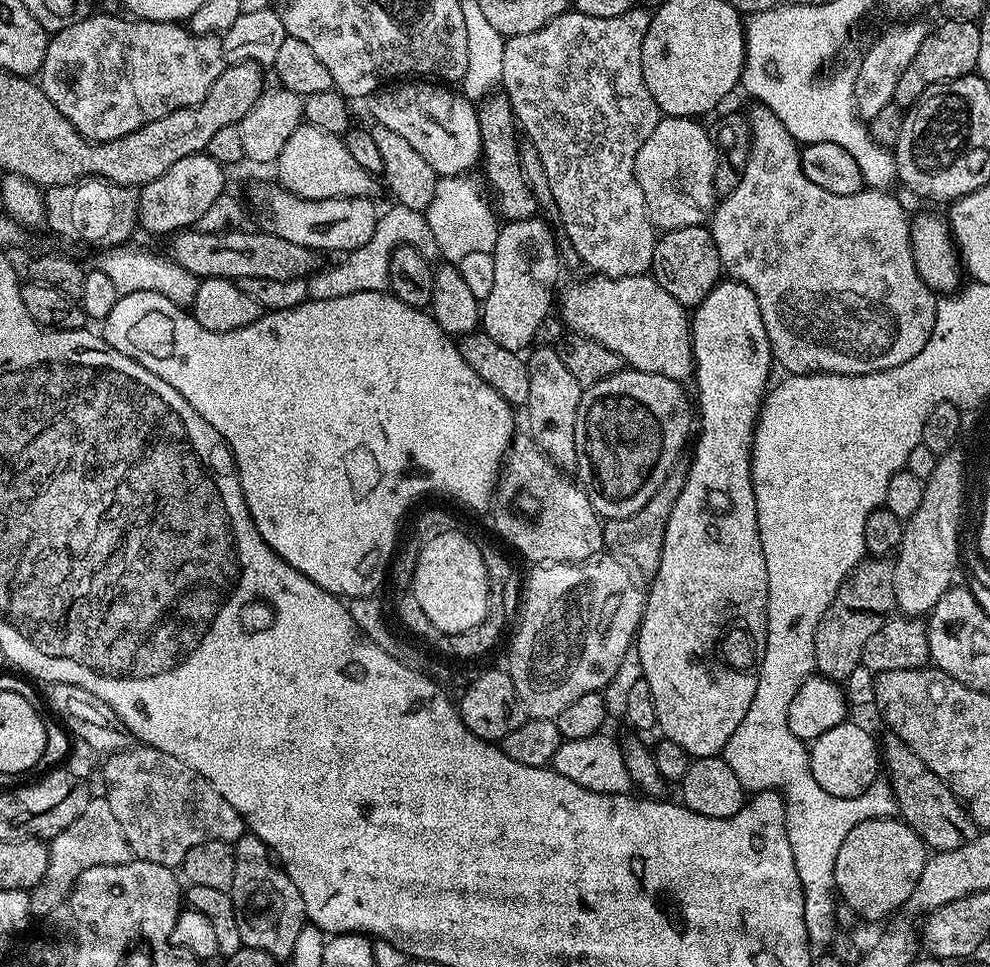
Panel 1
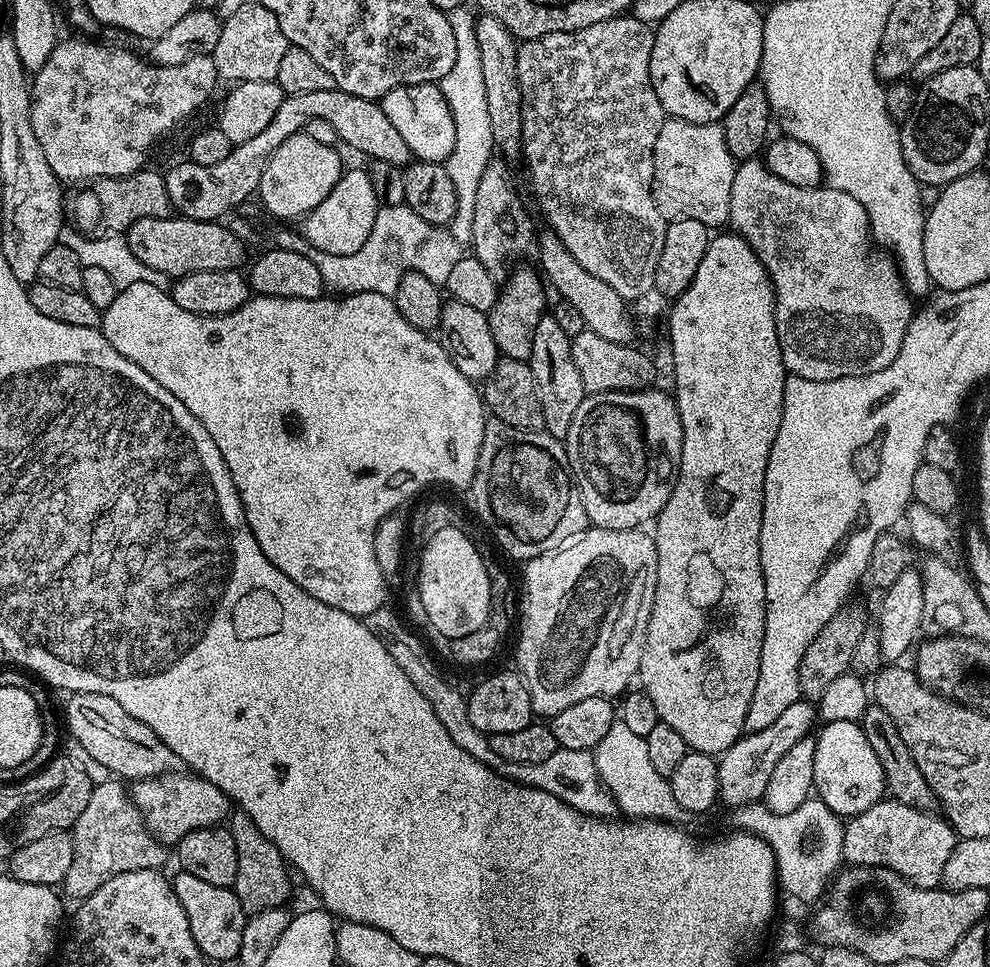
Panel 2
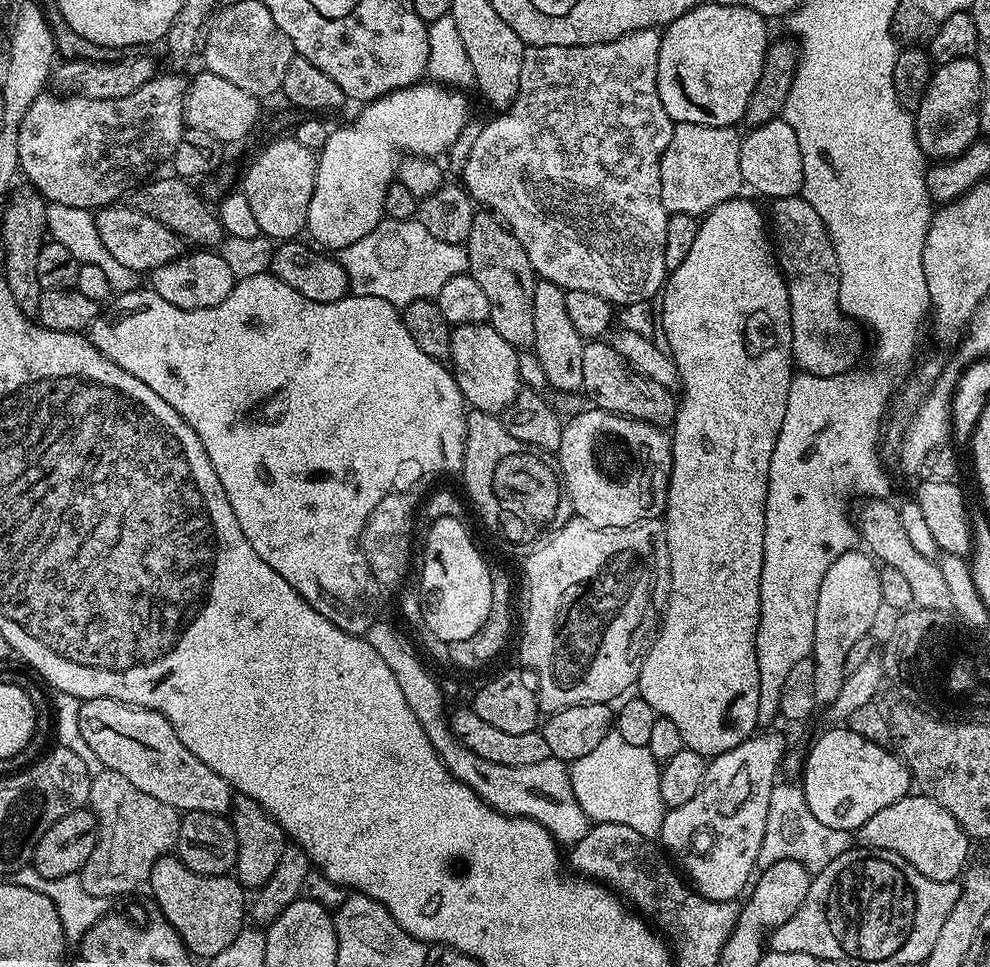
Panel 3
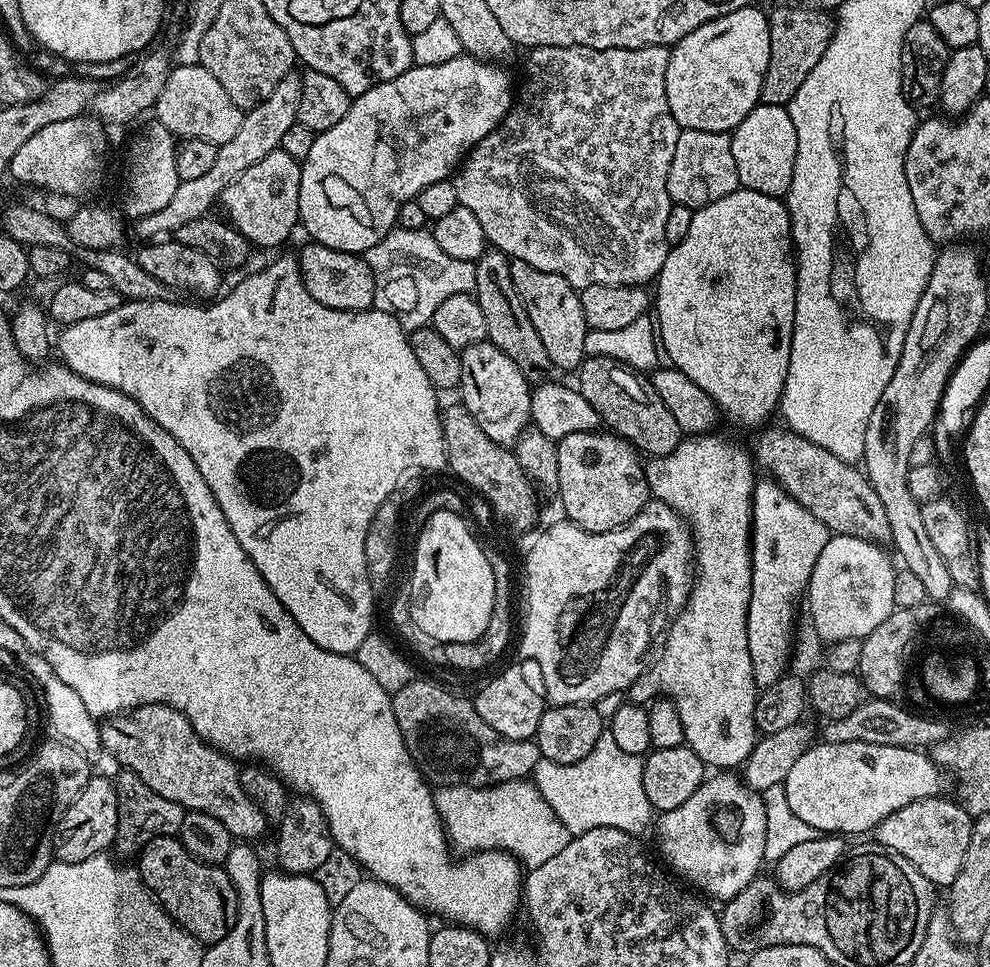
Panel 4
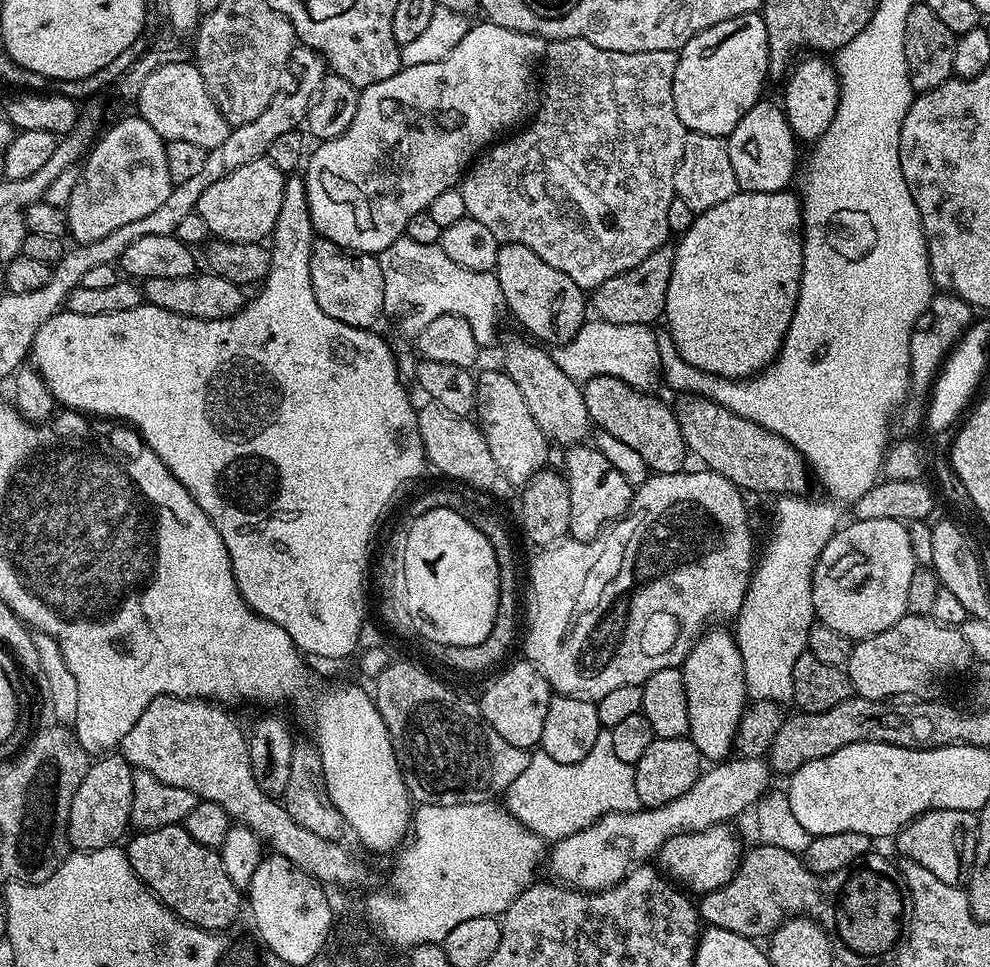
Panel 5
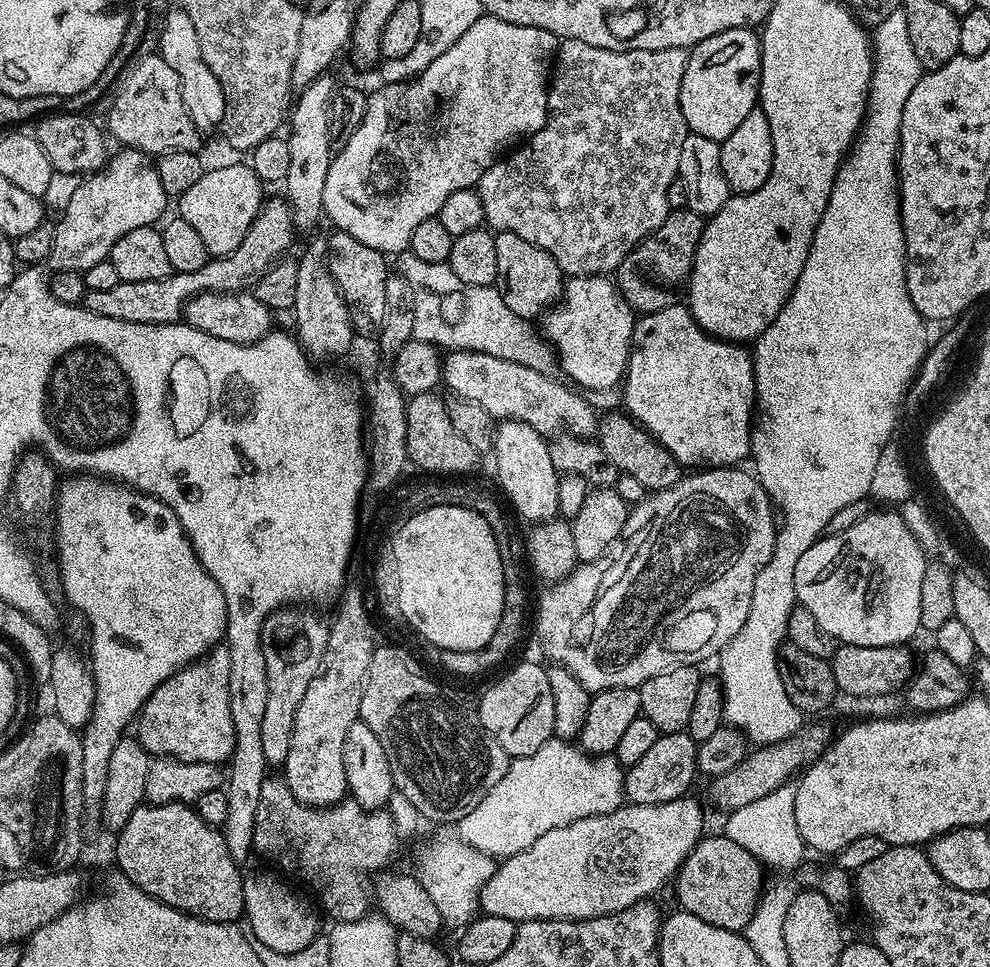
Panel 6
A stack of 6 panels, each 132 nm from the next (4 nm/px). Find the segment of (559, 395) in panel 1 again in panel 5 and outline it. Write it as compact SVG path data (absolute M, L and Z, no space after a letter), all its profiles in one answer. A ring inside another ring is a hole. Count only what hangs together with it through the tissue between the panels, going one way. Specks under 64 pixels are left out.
M501 243L494 271L507 311L508 308L512 311L513 318L529 332L525 333L533 341L544 346L559 346L569 344L576 337L586 319L586 313L584 313L584 308L586 312L586 292L585 289L576 285L574 278L566 278L566 274L562 274L562 270L554 270L554 266L550 266L550 262L542 262L542 258L538 258L538 254L534 254L534 250L530 250L530 246L521 244Z

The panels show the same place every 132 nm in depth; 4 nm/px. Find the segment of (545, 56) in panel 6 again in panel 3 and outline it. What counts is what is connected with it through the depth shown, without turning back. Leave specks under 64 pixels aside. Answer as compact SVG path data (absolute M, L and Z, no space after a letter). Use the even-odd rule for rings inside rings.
M440 82L411 84L408 88L399 88L365 103L361 107L364 109L353 118L352 124L333 127L316 161L316 181L308 207L307 235L312 235L311 239L324 250L339 250L358 242L358 238L366 238L366 234L370 234L370 230L374 230L374 226L385 219L386 190L397 175L397 157L407 154L440 158L443 152L445 155L451 149L462 130L468 127L468 100L464 96L467 95L463 91L453 90Z

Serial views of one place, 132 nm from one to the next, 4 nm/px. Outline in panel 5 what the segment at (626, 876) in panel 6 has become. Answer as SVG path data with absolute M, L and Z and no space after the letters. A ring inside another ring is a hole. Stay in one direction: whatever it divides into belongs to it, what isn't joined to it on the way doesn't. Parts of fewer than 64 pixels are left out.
M755 756L754 758L729 758L723 762L716 762L709 770L701 771L699 778L690 786L682 798L674 798L674 802L666 802L666 806L657 808L644 808L634 812L607 812L601 820L596 820L590 826L570 834L564 840L557 840L551 845L546 856L546 865L553 872L555 879L565 886L578 888L582 892L601 892L611 884L616 884L624 877L626 866L636 866L641 862L657 855L664 847L666 841L678 832L701 832L715 824L735 821L735 816L740 816L748 807L756 806L765 793L769 791L768 776L770 765L767 759Z

